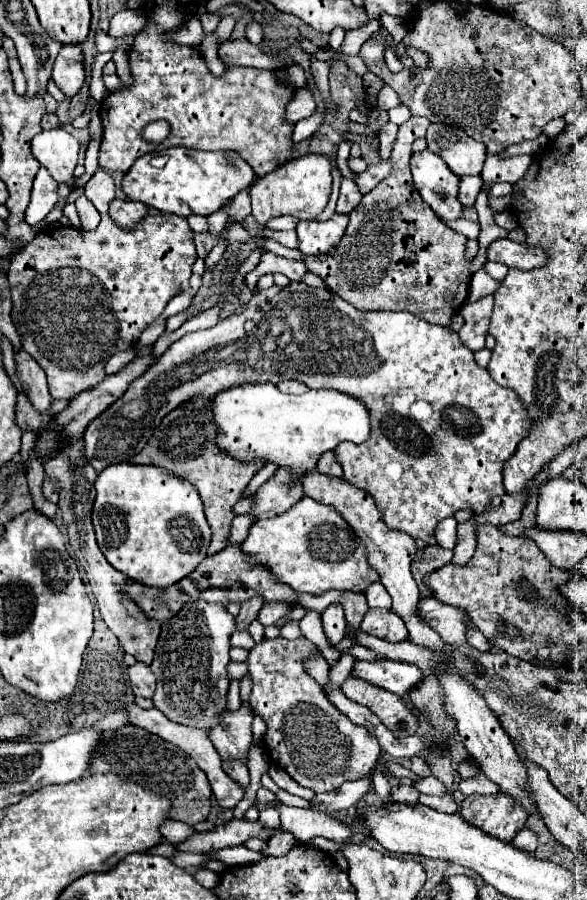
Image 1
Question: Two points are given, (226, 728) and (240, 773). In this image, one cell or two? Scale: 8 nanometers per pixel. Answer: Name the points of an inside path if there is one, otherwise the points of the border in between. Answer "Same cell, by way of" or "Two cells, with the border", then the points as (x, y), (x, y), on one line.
Two cells, with the border (223, 759), (246, 760)

